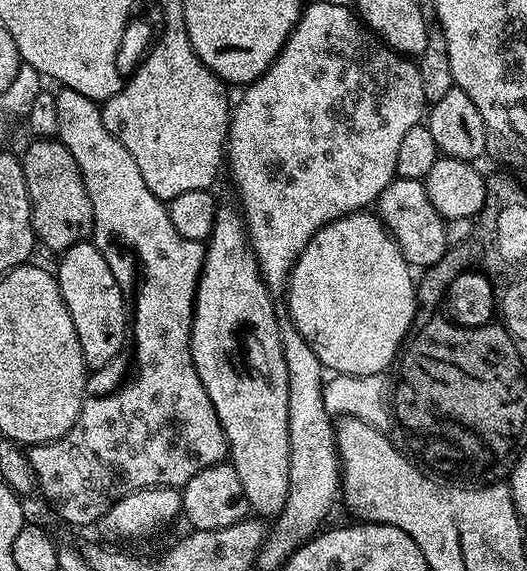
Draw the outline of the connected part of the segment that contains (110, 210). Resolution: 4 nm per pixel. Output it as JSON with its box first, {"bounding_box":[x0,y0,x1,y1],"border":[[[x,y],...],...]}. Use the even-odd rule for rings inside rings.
{"bounding_box":[28,87,228,526],"border":[[[59,87],[56,92],[56,126],[56,138],[66,147],[68,154],[76,158],[76,166],[80,166],[88,198],[92,202],[92,243],[100,250],[100,254],[104,254],[113,275],[128,270],[136,273],[132,289],[132,315],[138,319],[138,328],[128,328],[136,330],[136,334],[128,336],[138,336],[138,346],[142,346],[136,348],[140,350],[136,356],[131,356],[134,364],[136,360],[140,360],[140,368],[120,354],[103,368],[93,369],[86,381],[86,397],[78,421],[72,426],[72,430],[47,444],[33,445],[28,452],[30,465],[38,479],[38,492],[50,499],[51,506],[68,523],[94,526],[118,500],[142,488],[181,489],[182,485],[196,478],[200,470],[208,470],[208,466],[223,463],[227,459],[228,449],[220,418],[216,418],[216,410],[208,398],[208,390],[204,390],[200,374],[196,374],[196,366],[190,353],[190,328],[184,322],[188,316],[186,306],[194,304],[198,279],[205,262],[206,249],[203,241],[189,240],[176,234],[169,207],[163,200],[156,198],[152,190],[148,190],[132,154],[128,154],[128,150],[120,146],[108,126],[104,126],[99,101],[84,98],[84,94],[76,94],[76,90],[71,88]],[[178,292],[184,292],[184,296],[176,298],[174,302],[174,294]],[[158,324],[162,324],[162,328],[166,328],[168,332],[158,334],[158,330],[154,330]],[[158,338],[162,338],[164,346],[168,346],[162,350],[162,354],[158,348],[154,348],[158,346]],[[142,356],[152,358],[150,366],[144,364],[146,360],[142,360]],[[158,356],[164,356],[162,370],[158,368],[160,362],[154,360]]]}

